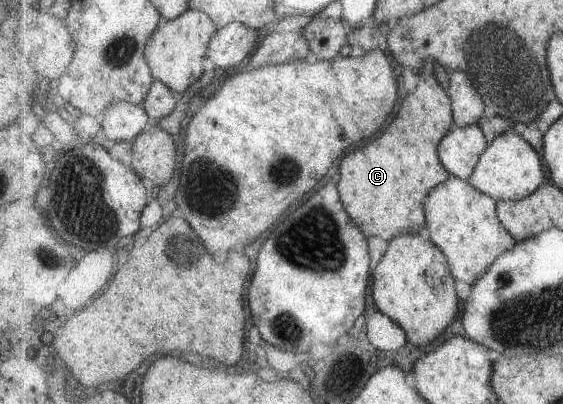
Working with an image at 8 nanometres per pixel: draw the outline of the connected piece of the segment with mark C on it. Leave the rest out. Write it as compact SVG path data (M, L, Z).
M433 58L427 59L421 64L418 71L420 80L416 89L402 100L402 105L389 123L387 132L383 132L371 144L343 158L341 182L338 182L340 195L343 204L347 206L347 212L353 216L353 220L359 224L359 228L367 236L381 236L389 242L396 236L419 232L427 224L426 208L423 204L429 190L441 185L451 176L446 166L443 166L438 150L441 141L455 127L454 107L450 94L441 88L435 76L433 61Z

